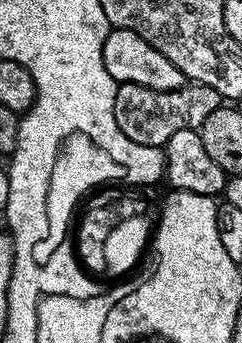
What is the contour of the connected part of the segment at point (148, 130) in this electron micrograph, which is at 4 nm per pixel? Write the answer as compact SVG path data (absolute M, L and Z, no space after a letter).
M194 82L184 83L182 88L177 90L149 90L149 86L140 84L121 84L117 90L117 98L113 102L113 110L117 118L117 126L121 126L121 134L125 138L133 138L133 142L162 148L177 134L177 130L198 130L221 106L221 97L217 90L213 90L204 84Z

